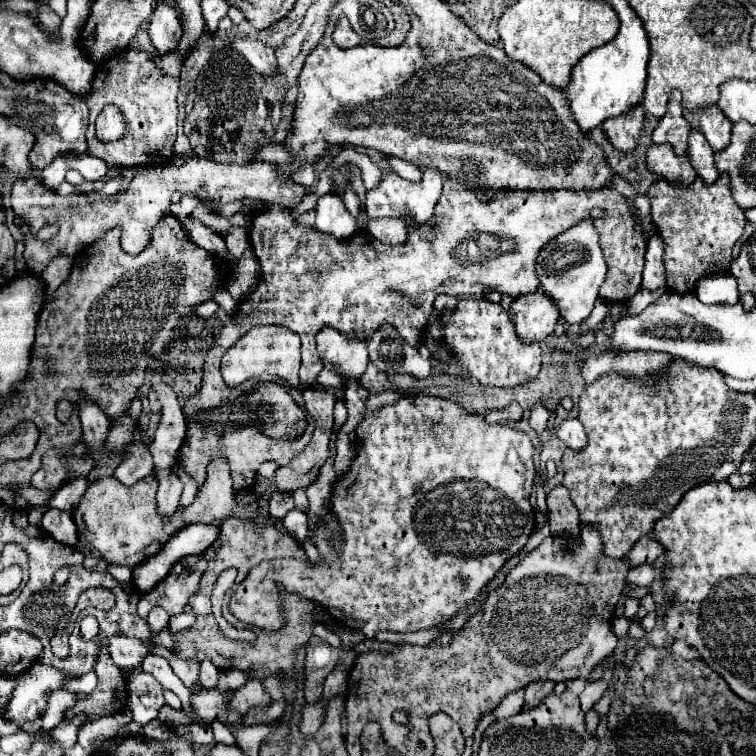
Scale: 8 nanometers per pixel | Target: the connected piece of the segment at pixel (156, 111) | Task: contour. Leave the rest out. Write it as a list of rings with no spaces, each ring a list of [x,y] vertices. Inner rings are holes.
[[[123,50],[107,62],[101,62],[93,80],[91,92],[85,96],[91,120],[87,130],[89,154],[107,162],[107,166],[135,168],[155,162],[167,162],[173,156],[173,142],[176,140],[178,122],[177,92],[179,92],[179,72],[183,64],[183,54],[151,56],[141,50]],[[105,104],[113,104],[125,118],[127,130],[123,142],[99,142],[95,136],[95,118]]]

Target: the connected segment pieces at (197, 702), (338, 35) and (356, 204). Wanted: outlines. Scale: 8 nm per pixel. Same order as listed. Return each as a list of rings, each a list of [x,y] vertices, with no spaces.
[[[201,690],[199,694],[191,696],[193,710],[197,714],[197,720],[203,720],[205,724],[211,724],[215,718],[223,716],[227,712],[227,702],[231,700],[233,690]]]
[[[339,16],[335,32],[333,32],[333,42],[339,48],[351,48],[358,45],[358,34],[353,30],[347,16]]]
[[[350,184],[346,186],[346,189],[342,195],[344,204],[347,210],[354,216],[357,217],[359,214],[360,200],[354,193]]]

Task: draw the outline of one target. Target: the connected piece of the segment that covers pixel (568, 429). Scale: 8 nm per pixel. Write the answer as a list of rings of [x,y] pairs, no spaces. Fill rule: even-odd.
[[[565,418],[559,428],[555,430],[557,438],[571,450],[575,452],[583,452],[585,444],[587,444],[587,436],[583,430],[583,424],[577,418]]]

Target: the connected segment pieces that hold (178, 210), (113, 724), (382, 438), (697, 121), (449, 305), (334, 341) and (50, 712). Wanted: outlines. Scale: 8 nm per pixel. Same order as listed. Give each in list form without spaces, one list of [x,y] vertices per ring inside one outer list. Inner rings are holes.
[[[193,193],[183,194],[178,203],[171,204],[171,215],[182,222],[199,205],[199,200]]]
[[[125,706],[121,712],[117,712],[117,714],[113,714],[113,716],[103,716],[103,718],[99,718],[99,720],[93,720],[93,722],[89,722],[87,726],[83,726],[81,730],[79,730],[79,744],[85,748],[85,750],[89,750],[91,754],[95,752],[95,750],[99,750],[119,728],[123,728],[125,724],[129,724],[129,720],[131,720],[131,712],[129,712],[129,708]]]
[[[419,394],[415,400],[403,400],[399,404],[393,406],[381,406],[375,412],[365,414],[363,422],[357,428],[357,456],[351,464],[351,468],[343,474],[341,480],[335,482],[333,486],[333,498],[331,498],[331,510],[333,514],[339,518],[341,528],[345,532],[345,546],[343,546],[343,556],[339,556],[339,552],[327,552],[327,542],[325,542],[325,530],[323,526],[319,526],[317,530],[317,550],[323,556],[323,562],[319,564],[309,564],[309,562],[261,562],[257,564],[247,578],[237,586],[231,602],[229,602],[229,612],[245,622],[245,624],[253,624],[265,632],[277,632],[283,628],[283,598],[279,596],[279,586],[283,586],[287,592],[291,594],[299,594],[303,598],[315,600],[317,604],[321,604],[337,622],[341,622],[343,626],[351,628],[351,630],[359,630],[363,632],[367,638],[375,638],[377,632],[419,632],[419,630],[427,630],[431,626],[439,626],[447,620],[451,620],[461,608],[467,606],[469,600],[473,600],[477,596],[477,592],[489,584],[493,580],[493,576],[499,572],[499,568],[515,554],[519,554],[533,528],[535,528],[535,514],[533,508],[529,504],[529,496],[533,490],[533,481],[535,478],[534,453],[535,449],[531,446],[529,438],[525,432],[505,426],[505,424],[487,424],[483,418],[469,414],[467,410],[463,410],[461,404],[451,402],[451,400],[441,400],[441,398],[431,398],[425,394]],[[325,566],[329,566],[333,572],[325,572]]]
[[[717,104],[709,106],[709,108],[703,108],[699,112],[687,112],[685,110],[685,120],[689,120],[691,130],[699,130],[707,138],[713,152],[729,146],[731,124],[723,116],[723,112],[719,110]]]
[[[439,294],[433,302],[433,308],[437,310],[439,316],[443,316],[445,310],[453,310],[457,306],[457,298],[453,296],[445,296],[445,294]]]
[[[323,328],[317,334],[317,352],[325,368],[335,368],[343,382],[361,380],[369,364],[365,342],[347,340],[333,328]]]
[[[57,690],[51,698],[49,698],[49,706],[47,706],[47,714],[39,720],[39,728],[43,734],[51,732],[53,728],[57,728],[63,720],[67,710],[71,710],[79,700],[85,700],[87,694],[77,694],[77,692],[67,692],[67,690]]]

